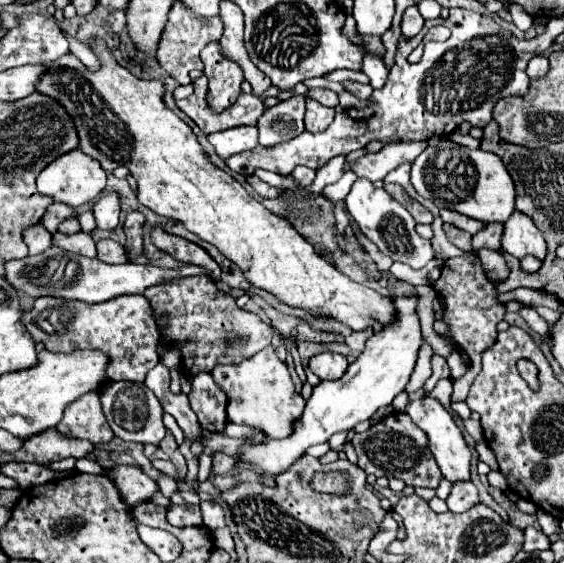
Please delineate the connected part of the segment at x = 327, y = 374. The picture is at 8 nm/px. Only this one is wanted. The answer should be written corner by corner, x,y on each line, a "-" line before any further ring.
317,354
311,358
309,368
321,378
321,380
339,380
343,372
347,370
349,362
341,354

